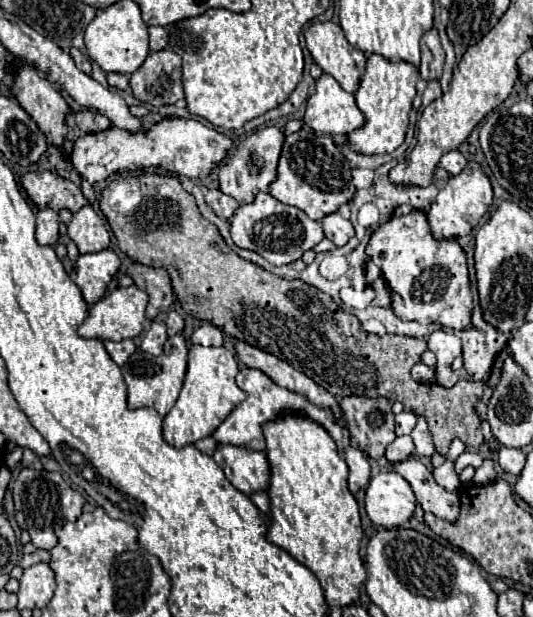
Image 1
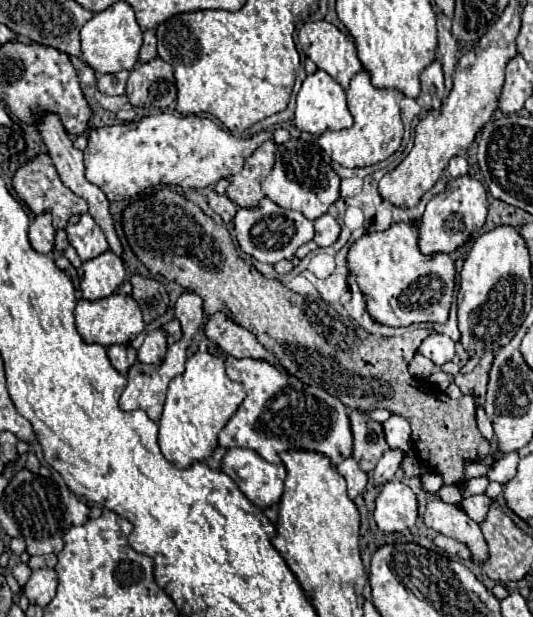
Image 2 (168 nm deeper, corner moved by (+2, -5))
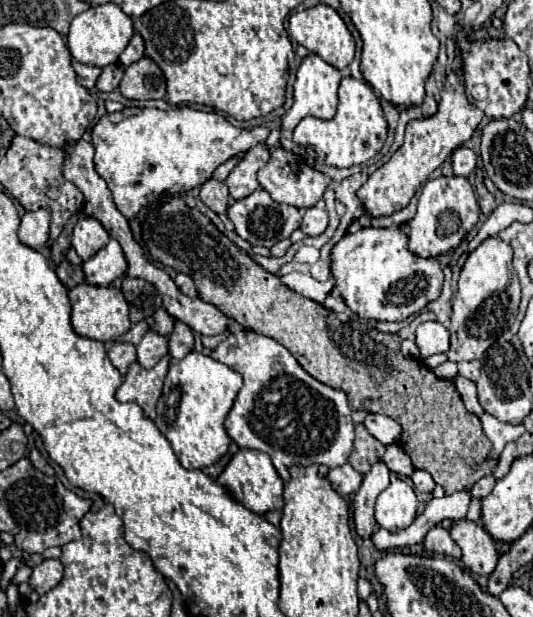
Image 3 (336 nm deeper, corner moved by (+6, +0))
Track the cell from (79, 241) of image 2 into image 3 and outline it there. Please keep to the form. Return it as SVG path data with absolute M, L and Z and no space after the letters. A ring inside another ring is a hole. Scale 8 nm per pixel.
M83 218L75 224L73 236L71 236L71 246L75 252L87 260L91 258L99 248L103 248L109 242L107 230L101 226L99 220L95 218Z

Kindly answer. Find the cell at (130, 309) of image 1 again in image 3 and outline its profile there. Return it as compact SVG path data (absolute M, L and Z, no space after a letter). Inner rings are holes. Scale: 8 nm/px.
M77 284L69 290L71 300L71 324L79 336L93 338L99 342L115 342L121 338L129 328L129 306L123 292L115 286L91 286L91 284Z

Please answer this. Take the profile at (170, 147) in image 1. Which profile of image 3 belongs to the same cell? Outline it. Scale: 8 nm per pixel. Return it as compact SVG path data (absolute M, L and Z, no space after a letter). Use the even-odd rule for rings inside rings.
M175 106L171 112L157 108L125 108L123 112L105 114L91 132L91 144L95 148L95 170L107 182L113 202L117 210L125 218L133 218L141 206L155 200L163 192L187 192L191 188L201 186L211 178L211 174L229 158L247 152L259 142L265 142L269 136L269 128L251 128L243 130L229 124L217 112L203 112L189 106Z

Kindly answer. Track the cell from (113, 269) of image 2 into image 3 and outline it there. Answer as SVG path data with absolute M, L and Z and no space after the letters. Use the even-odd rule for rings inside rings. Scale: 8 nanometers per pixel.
M109 240L107 246L83 262L85 282L93 286L109 286L113 280L123 276L125 270L127 262L117 240Z

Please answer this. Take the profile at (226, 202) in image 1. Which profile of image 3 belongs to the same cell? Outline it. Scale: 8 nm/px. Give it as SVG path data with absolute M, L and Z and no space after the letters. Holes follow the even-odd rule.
M207 180L203 186L201 186L201 192L199 192L199 198L203 200L203 204L207 208L211 208L213 212L217 214L225 214L227 212L227 206L229 206L229 190L223 182L217 182L217 180Z

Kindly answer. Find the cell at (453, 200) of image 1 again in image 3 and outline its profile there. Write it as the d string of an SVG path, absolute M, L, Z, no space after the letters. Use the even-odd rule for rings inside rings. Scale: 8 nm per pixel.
M441 176L435 180L429 180L419 196L417 214L409 222L409 250L417 256L429 258L429 256L441 256L451 250L455 250L461 240L467 236L467 232L477 224L479 218L479 204L473 186L463 176Z

